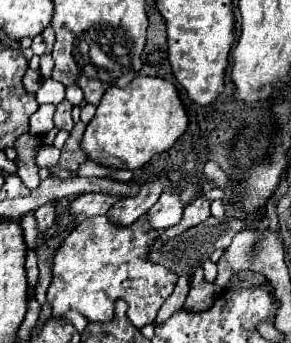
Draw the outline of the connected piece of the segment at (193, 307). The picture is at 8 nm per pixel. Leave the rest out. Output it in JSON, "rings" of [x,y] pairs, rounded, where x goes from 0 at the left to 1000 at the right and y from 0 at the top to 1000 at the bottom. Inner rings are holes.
{"rings":[[[684,776],[660,802],[656,837],[643,869],[636,869],[636,904],[649,910],[691,910],[711,904],[753,863],[759,863],[759,840],[739,828],[704,822],[701,790],[694,776]]]}

